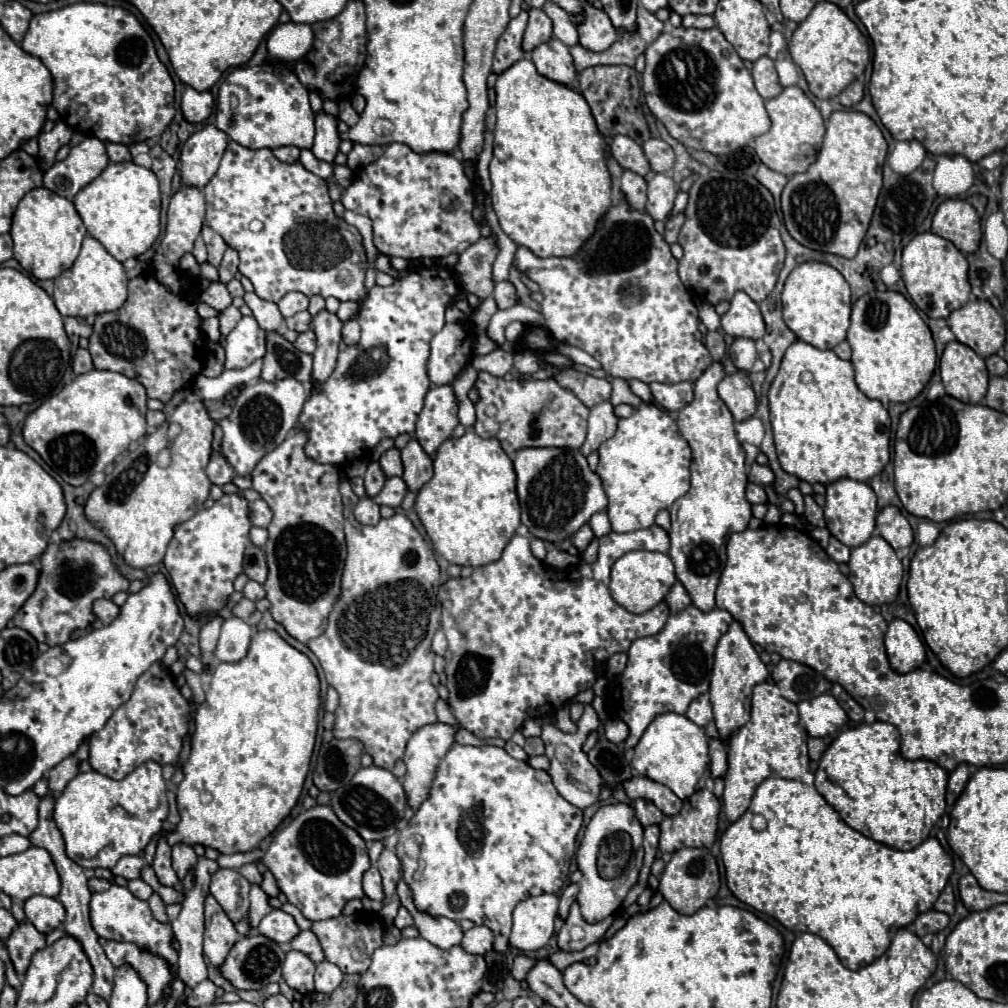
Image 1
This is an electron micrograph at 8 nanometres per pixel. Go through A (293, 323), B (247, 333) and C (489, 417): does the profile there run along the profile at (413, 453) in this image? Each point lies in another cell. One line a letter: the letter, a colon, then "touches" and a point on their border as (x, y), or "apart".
A: apart
B: apart
C: apart

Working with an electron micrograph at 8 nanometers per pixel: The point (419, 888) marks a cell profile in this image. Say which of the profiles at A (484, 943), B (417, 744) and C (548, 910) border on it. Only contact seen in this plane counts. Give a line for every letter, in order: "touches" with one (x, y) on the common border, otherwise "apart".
A: touches (491, 931)
B: touches (433, 778)
C: touches (515, 908)

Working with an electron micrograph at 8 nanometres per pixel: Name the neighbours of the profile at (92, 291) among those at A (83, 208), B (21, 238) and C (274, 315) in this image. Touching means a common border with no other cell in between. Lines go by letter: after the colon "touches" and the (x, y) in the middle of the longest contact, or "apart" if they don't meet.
A: touches (104, 247)
B: touches (74, 261)
C: apart

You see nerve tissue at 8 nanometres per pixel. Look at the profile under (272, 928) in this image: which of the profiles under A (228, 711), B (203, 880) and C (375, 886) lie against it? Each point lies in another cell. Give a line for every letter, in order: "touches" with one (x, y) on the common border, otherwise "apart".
A: apart
B: apart
C: apart

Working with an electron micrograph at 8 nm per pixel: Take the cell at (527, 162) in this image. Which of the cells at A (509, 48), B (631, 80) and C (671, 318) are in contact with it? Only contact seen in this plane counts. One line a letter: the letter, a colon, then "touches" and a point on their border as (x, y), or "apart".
A: touches (512, 65)
B: touches (591, 113)
C: touches (577, 250)

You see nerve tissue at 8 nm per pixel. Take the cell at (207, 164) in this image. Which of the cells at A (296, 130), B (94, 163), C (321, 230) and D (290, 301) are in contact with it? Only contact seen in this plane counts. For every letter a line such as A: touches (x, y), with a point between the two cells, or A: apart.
A: touches (222, 131)
B: apart
C: touches (218, 165)
D: apart

